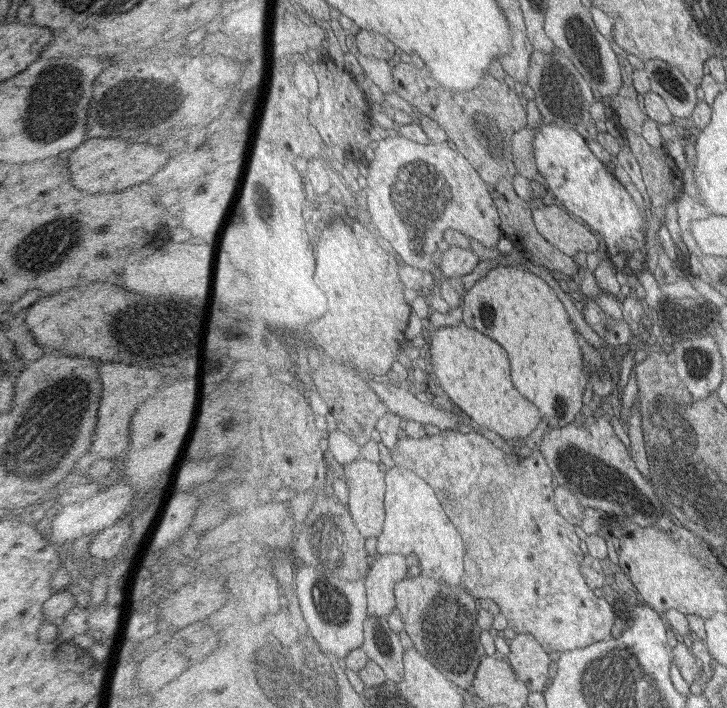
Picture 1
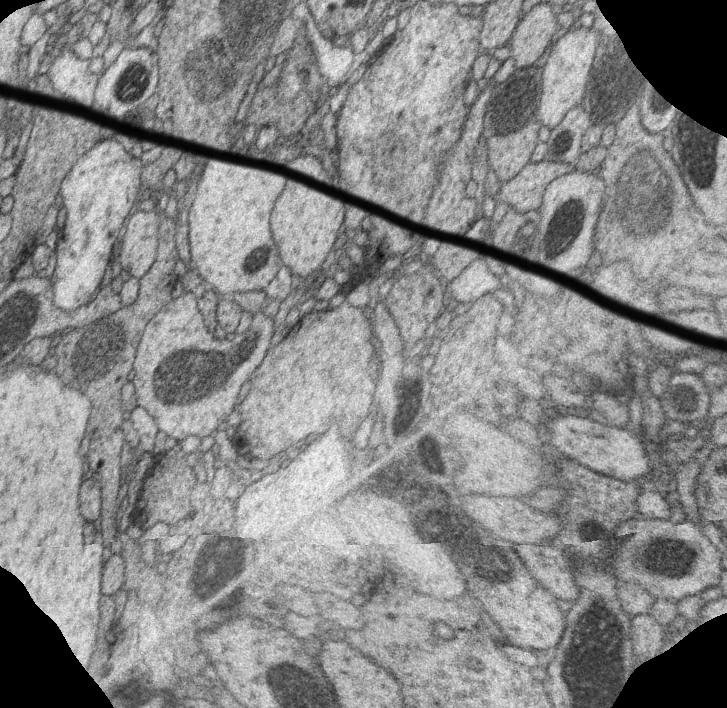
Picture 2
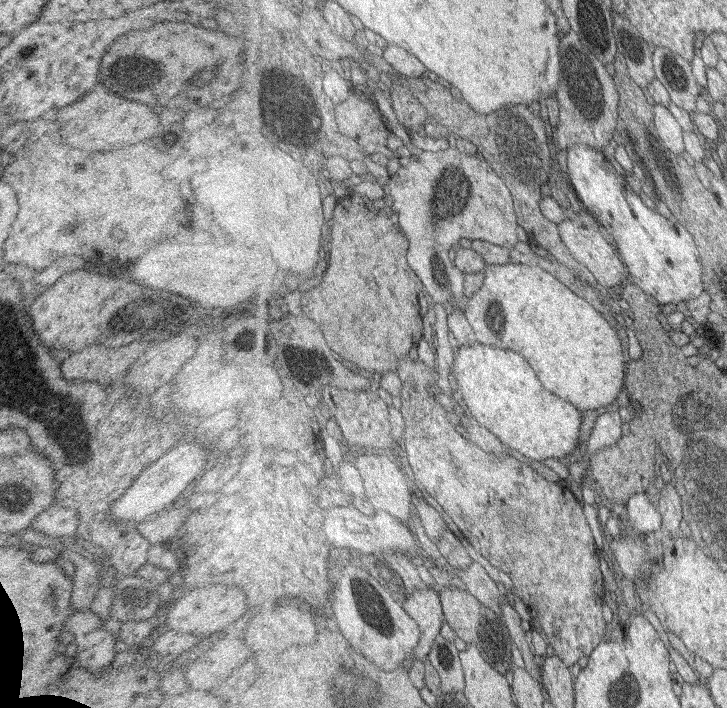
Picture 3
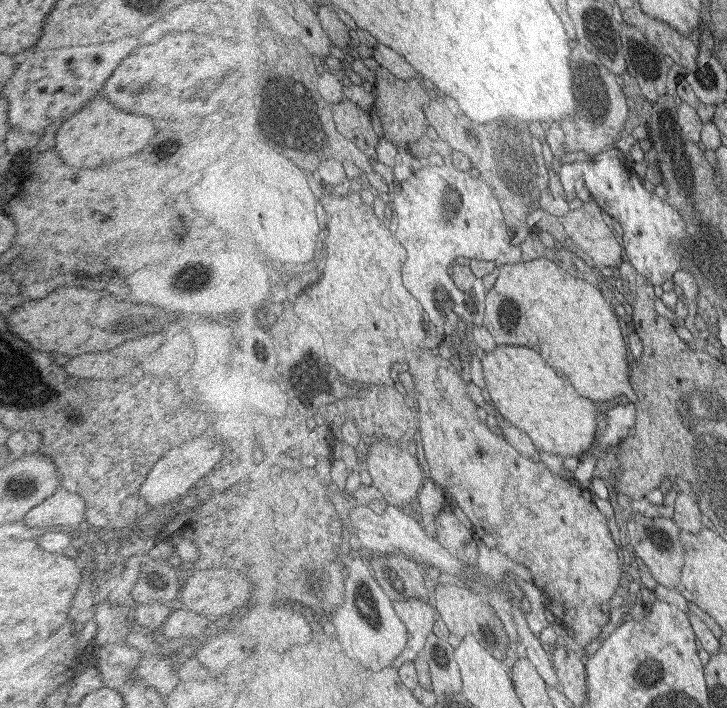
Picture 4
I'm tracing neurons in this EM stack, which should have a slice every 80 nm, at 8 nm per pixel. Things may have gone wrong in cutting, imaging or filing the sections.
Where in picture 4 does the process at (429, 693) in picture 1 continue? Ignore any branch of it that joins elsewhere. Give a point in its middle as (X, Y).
(488, 685)

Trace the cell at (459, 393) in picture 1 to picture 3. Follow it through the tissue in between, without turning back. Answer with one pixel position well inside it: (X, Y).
(502, 392)

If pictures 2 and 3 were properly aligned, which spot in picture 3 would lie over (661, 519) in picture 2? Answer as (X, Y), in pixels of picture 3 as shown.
(34, 518)

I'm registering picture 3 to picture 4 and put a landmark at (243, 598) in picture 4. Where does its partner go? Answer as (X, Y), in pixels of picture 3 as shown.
(244, 609)

